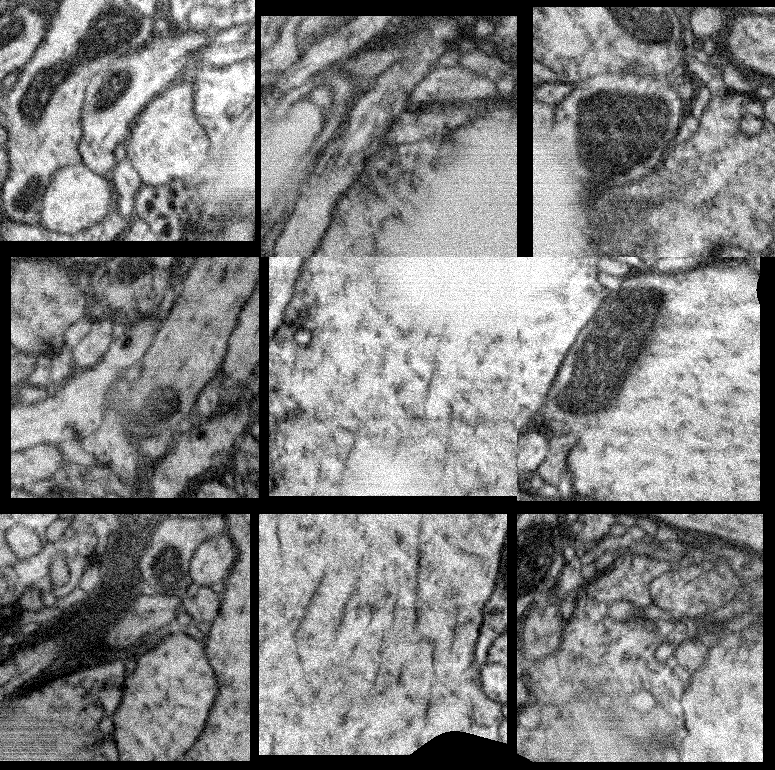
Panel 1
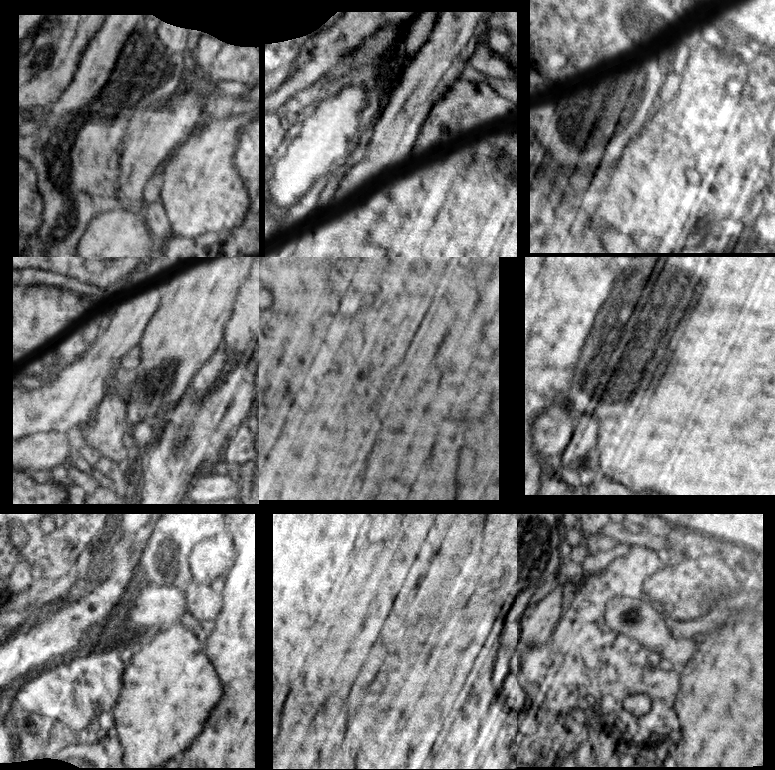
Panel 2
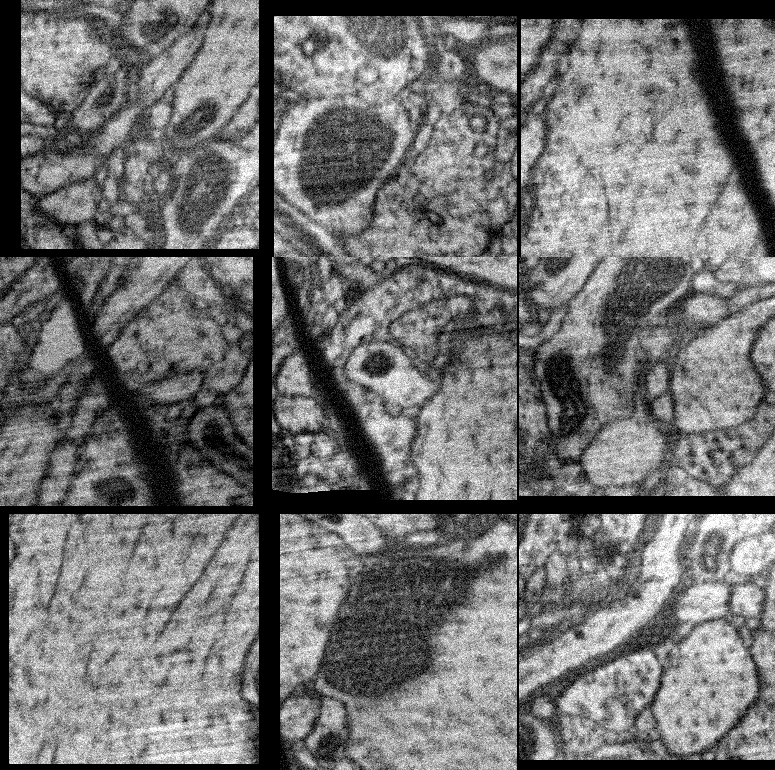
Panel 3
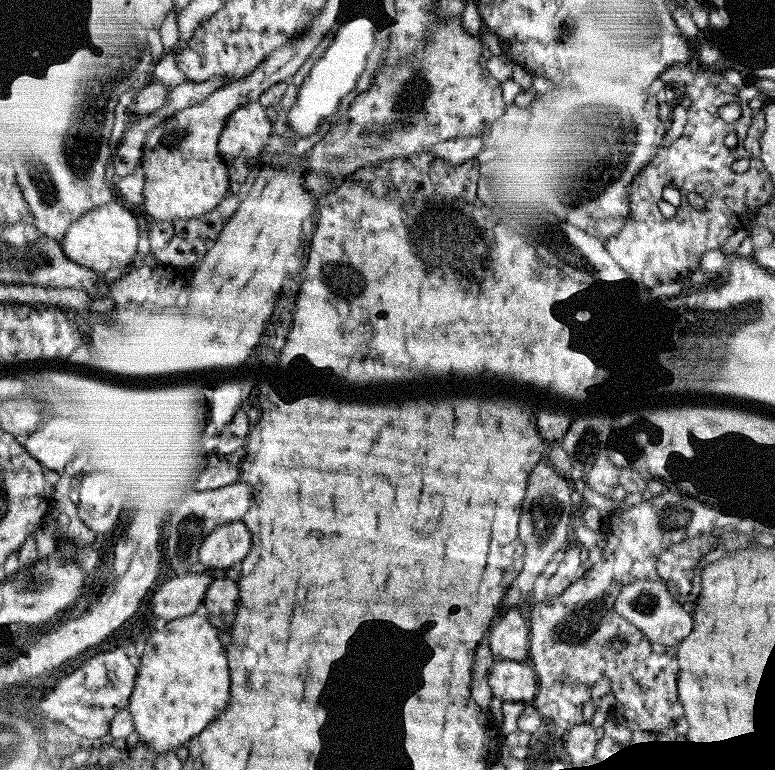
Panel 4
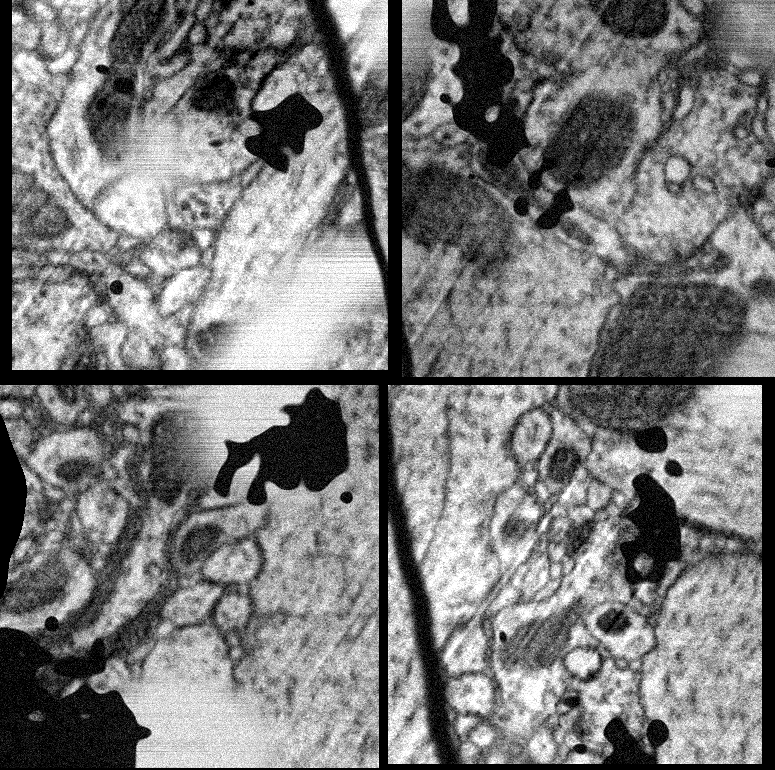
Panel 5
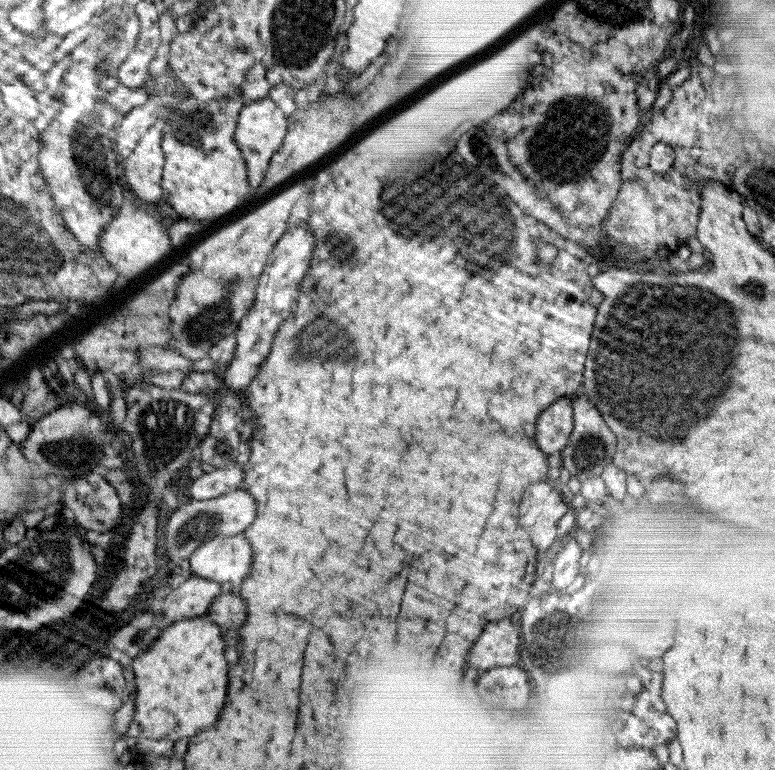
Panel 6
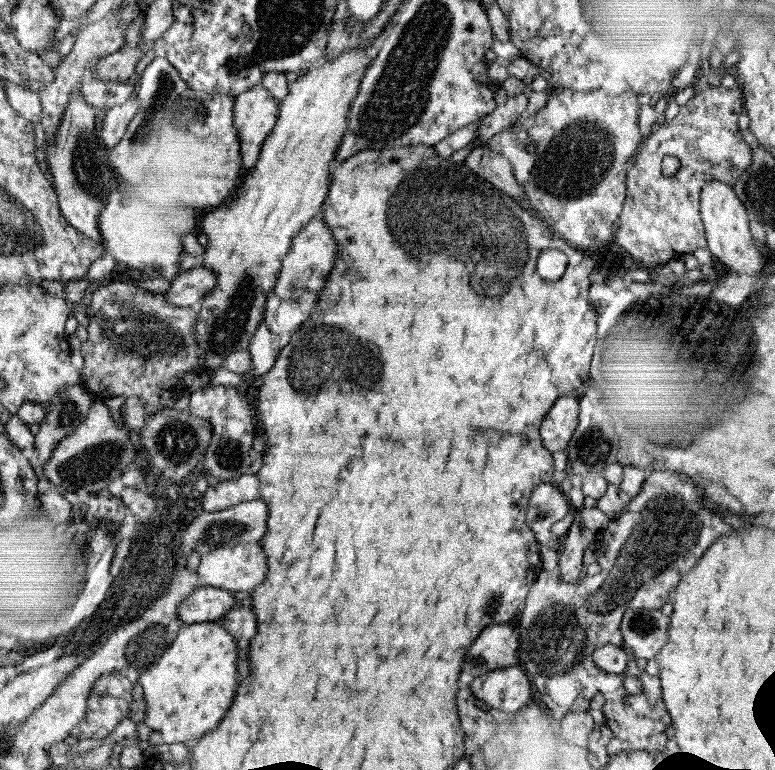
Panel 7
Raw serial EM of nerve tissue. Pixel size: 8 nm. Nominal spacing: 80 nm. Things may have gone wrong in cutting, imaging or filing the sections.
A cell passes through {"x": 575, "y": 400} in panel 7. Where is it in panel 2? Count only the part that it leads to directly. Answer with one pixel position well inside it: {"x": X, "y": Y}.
{"x": 554, "y": 429}

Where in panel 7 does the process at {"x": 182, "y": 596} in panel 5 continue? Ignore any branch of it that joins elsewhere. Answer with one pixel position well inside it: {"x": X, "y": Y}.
{"x": 206, "y": 604}

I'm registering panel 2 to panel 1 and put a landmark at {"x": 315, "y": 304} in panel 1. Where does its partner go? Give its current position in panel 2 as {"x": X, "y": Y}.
{"x": 276, "y": 288}

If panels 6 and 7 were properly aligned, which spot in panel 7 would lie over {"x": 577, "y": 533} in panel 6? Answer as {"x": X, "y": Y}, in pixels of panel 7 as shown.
{"x": 579, "y": 536}

